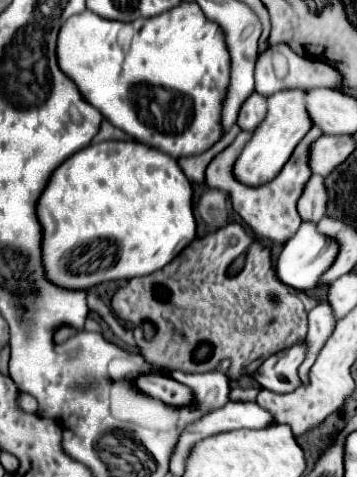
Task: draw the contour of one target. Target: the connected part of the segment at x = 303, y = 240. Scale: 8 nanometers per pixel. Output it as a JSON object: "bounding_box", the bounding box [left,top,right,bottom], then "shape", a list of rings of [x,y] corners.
{"bounding_box":[277,222,337,291],"shape":[[[302,222],[299,231],[293,235],[293,239],[287,241],[287,245],[283,247],[283,251],[277,259],[277,277],[281,283],[285,283],[297,291],[313,289],[317,285],[319,277],[333,263],[335,255],[337,255],[337,243],[325,235],[319,235],[315,231],[314,222]]]}

